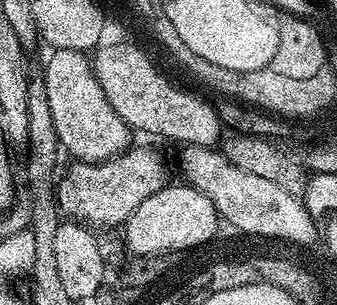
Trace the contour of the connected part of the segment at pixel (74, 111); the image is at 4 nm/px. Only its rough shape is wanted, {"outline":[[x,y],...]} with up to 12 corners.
{"outline":[[56,48],[44,75],[58,143],[113,160],[132,129],[84,52]]}

